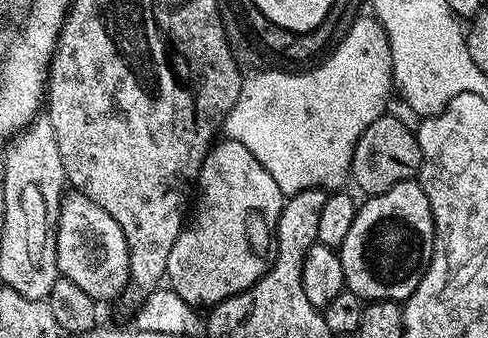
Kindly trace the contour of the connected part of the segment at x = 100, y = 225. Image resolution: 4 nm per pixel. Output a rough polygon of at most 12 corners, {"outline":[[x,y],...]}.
{"outline":[[69,190],[57,271],[96,302],[130,287],[129,247],[103,206]]}

